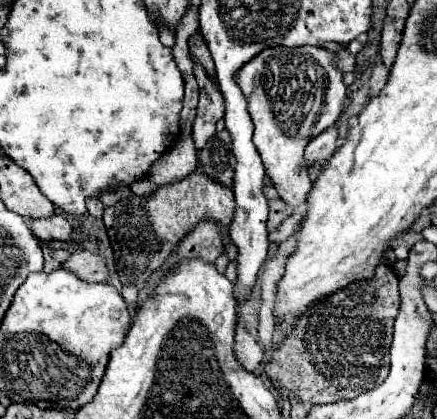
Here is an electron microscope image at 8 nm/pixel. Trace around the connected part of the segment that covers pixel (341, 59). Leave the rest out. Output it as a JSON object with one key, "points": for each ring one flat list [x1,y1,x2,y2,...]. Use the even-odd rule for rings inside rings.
{"points":[[348,49,338,51,338,67,340,67,344,73,354,71,354,65,356,65,356,59,354,59,354,55,350,55]]}

